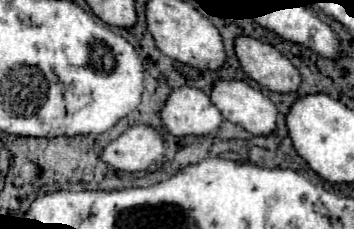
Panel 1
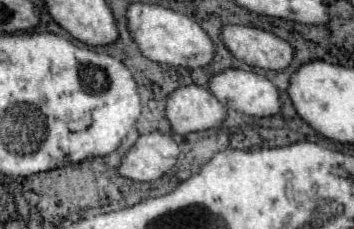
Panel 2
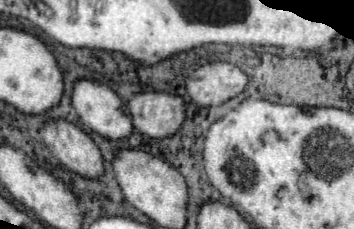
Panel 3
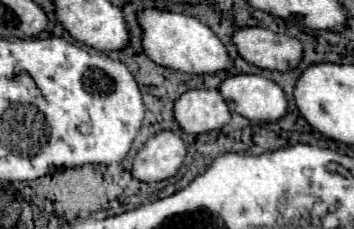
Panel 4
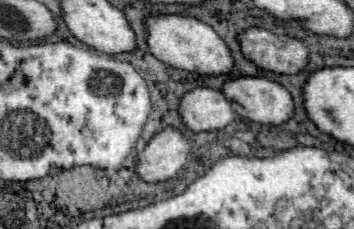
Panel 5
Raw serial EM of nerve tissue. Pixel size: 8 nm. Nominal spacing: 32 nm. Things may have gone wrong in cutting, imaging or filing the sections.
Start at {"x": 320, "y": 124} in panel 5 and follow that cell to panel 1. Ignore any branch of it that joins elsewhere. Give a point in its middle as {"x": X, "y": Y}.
{"x": 342, "y": 147}

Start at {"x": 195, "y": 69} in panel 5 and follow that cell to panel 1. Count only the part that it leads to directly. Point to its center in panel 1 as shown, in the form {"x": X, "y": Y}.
{"x": 186, "y": 37}

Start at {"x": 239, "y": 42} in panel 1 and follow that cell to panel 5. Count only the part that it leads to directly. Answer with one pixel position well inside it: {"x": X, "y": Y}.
{"x": 283, "y": 55}

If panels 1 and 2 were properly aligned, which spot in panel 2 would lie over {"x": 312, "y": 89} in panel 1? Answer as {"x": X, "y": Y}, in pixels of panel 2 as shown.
{"x": 302, "y": 57}

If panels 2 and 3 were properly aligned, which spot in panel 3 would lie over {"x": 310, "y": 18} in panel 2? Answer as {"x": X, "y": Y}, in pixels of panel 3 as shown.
{"x": 17, "y": 160}

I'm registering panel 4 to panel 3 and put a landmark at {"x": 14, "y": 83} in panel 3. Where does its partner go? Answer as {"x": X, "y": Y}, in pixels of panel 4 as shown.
{"x": 338, "y": 85}

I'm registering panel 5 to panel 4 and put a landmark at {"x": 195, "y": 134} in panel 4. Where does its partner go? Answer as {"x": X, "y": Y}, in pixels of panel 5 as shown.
{"x": 194, "y": 132}

